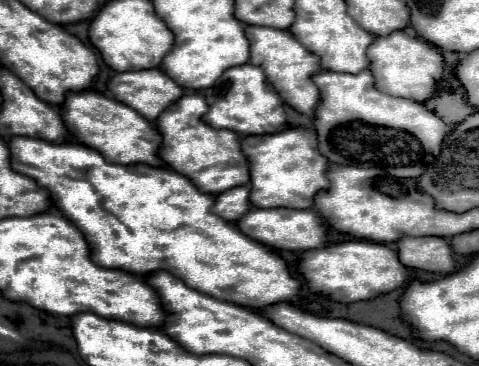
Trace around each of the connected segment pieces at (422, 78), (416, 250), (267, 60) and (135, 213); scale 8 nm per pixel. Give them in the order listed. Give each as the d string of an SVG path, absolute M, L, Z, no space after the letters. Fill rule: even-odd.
M392 32L388 36L374 38L374 42L368 46L366 56L370 60L368 70L376 80L376 88L390 96L424 102L434 94L436 84L444 76L444 58L440 56L438 48L422 38L406 36L404 32Z
M402 236L400 240L396 240L396 244L398 244L398 258L406 268L436 274L448 274L454 270L450 244L444 238Z
M244 26L244 32L250 42L250 62L264 68L268 84L272 84L272 88L288 106L292 106L300 114L314 116L314 108L320 102L320 92L312 82L312 76L320 70L318 56L308 52L288 30L276 30L266 26Z
M14 136L8 142L8 148L12 152L12 170L36 180L44 190L48 190L52 206L58 208L62 216L68 216L68 220L72 220L80 232L84 232L88 248L92 248L94 264L104 268L120 268L138 276L166 270L174 276L180 276L184 284L196 288L198 292L208 292L208 296L216 296L218 300L228 300L244 308L262 308L276 302L318 308L318 304L298 296L300 282L290 274L286 262L280 256L272 254L264 244L248 240L248 236L244 236L234 224L216 216L212 212L214 196L200 192L182 174L170 168L154 168L148 164L112 164L106 162L96 150L72 140L64 144L52 144L40 138Z

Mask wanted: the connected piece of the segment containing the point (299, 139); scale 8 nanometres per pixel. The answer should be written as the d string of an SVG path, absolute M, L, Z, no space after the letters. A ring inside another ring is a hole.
M288 128L268 136L242 136L240 138L242 152L248 160L250 168L250 204L256 208L312 208L314 196L322 188L328 188L328 160L316 150L316 132L312 128Z

